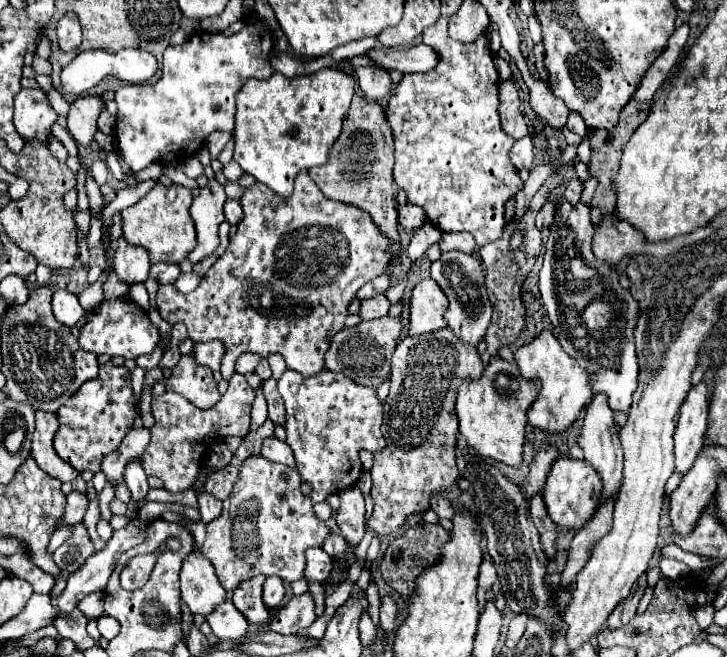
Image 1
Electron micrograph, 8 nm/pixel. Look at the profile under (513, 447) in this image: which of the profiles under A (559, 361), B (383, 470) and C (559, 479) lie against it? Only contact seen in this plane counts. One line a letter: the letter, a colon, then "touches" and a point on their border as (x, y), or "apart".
A: touches (536, 390)
B: touches (456, 398)
C: apart

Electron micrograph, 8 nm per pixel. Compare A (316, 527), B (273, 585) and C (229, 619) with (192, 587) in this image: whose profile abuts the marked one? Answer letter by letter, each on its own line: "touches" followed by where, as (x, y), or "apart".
A: touches (214, 570)
B: apart
C: touches (214, 608)

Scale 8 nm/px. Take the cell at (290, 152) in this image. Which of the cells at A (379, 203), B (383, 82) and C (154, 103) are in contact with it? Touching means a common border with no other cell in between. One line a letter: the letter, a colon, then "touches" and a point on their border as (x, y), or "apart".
A: touches (337, 137)
B: touches (354, 81)
C: touches (239, 91)

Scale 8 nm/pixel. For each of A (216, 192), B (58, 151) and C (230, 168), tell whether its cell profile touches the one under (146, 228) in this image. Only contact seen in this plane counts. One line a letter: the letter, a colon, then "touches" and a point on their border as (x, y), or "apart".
A: touches (194, 227)
B: apart
C: apart

